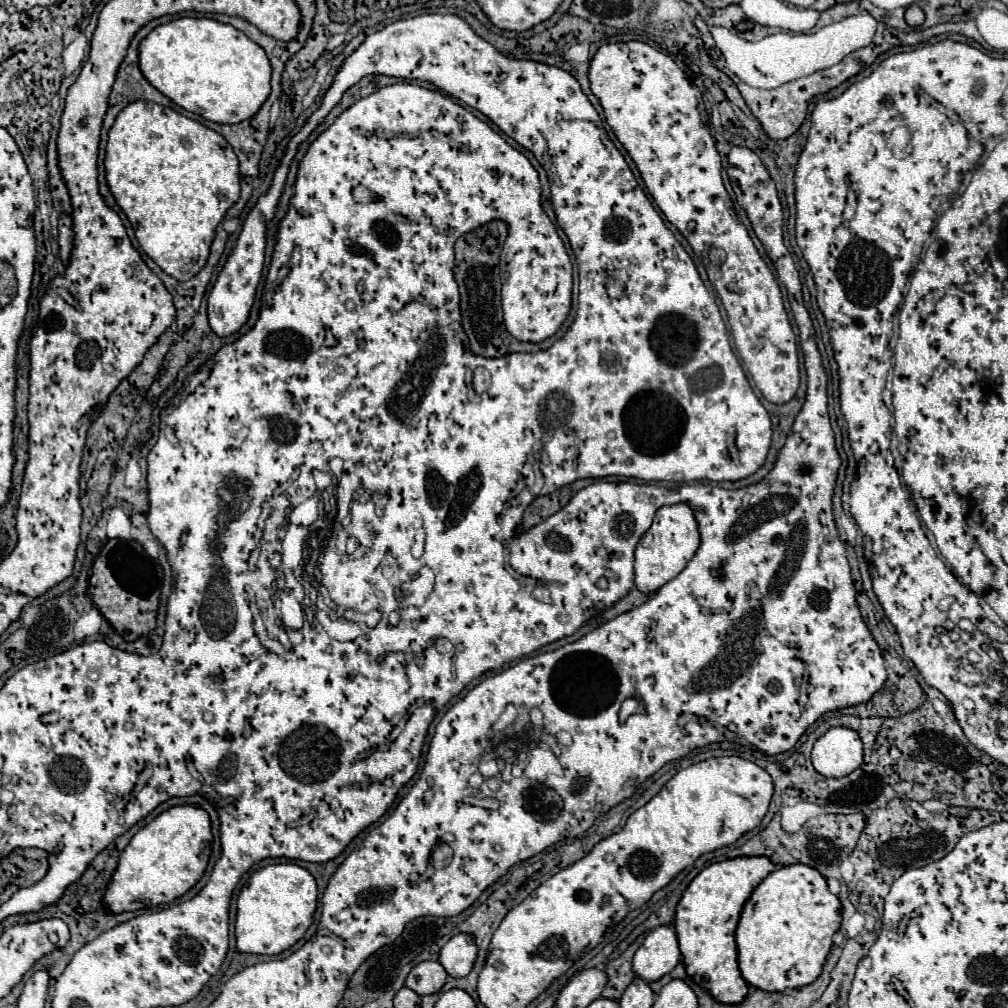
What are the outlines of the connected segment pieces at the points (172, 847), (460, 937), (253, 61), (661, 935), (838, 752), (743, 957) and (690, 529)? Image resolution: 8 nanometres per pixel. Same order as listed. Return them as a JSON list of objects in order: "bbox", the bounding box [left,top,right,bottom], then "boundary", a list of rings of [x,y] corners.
[{"bbox":[102,806,210,914],"boundary":[[[174,806],[162,812],[138,830],[120,854],[118,866],[102,894],[102,906],[112,914],[120,914],[174,902],[202,878],[208,866],[210,838],[210,818],[202,808]]]},{"bbox":[438,934,478,978],"boundary":[[[456,934],[440,950],[438,962],[444,966],[448,976],[464,978],[470,974],[470,970],[474,966],[476,952],[478,952],[478,948],[470,934]]]},{"bbox":[138,18,270,124],"boundary":[[[176,18],[156,26],[138,46],[144,78],[180,108],[218,124],[252,118],[270,94],[266,52],[244,32],[210,18]]]},{"bbox":[632,926,680,984],"boundary":[[[660,926],[650,932],[642,946],[636,950],[632,960],[632,970],[644,982],[652,984],[662,976],[670,974],[674,966],[680,962],[680,948],[674,934],[674,928]]]},{"bbox":[812,728,862,778],"boundary":[[[830,728],[812,748],[812,764],[826,778],[852,774],[862,764],[862,740],[850,728]]]},{"bbox":[736,864,842,992],"boundary":[[[792,864],[774,870],[760,882],[760,886],[744,904],[736,928],[738,966],[744,982],[754,988],[764,988],[764,992],[784,992],[812,984],[812,980],[816,980],[822,972],[824,960],[832,948],[832,936],[838,932],[840,922],[842,904],[834,894],[830,894],[828,884],[820,872],[804,864]]]},{"bbox":[634,504,700,594],"boundary":[[[674,504],[674,506],[662,506],[650,530],[642,536],[642,540],[636,546],[636,560],[634,560],[634,572],[636,572],[636,588],[642,594],[652,594],[658,588],[662,588],[666,582],[670,582],[674,576],[678,576],[686,564],[692,560],[696,548],[700,544],[698,524],[694,520],[694,514],[688,504]]]}]

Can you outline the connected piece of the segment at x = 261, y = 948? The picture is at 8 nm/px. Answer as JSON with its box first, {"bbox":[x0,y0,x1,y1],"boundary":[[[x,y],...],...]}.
{"bbox":[236,864,318,956],"boundary":[[[270,864],[254,872],[238,894],[236,950],[264,956],[282,954],[306,934],[316,906],[318,890],[308,870],[296,864]]]}

